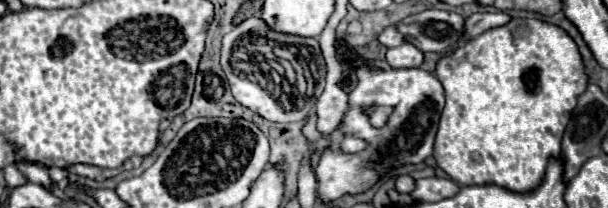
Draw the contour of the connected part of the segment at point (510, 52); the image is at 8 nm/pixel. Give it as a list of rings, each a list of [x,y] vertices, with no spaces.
[[[512,18],[508,24],[490,28],[452,54],[436,62],[438,80],[444,86],[446,106],[434,144],[434,158],[460,186],[498,184],[508,190],[526,192],[536,188],[546,172],[548,158],[560,154],[562,134],[576,106],[578,96],[588,86],[584,62],[570,34],[538,18]]]

